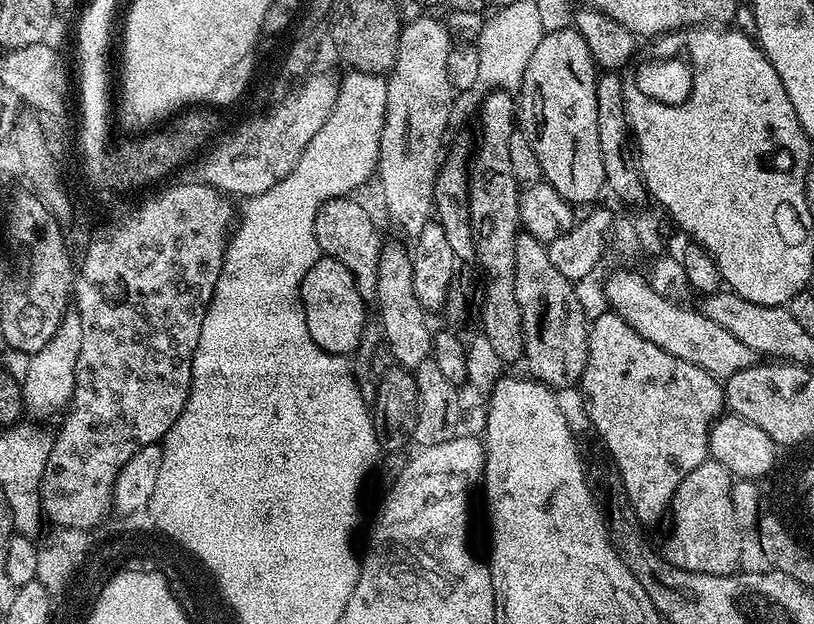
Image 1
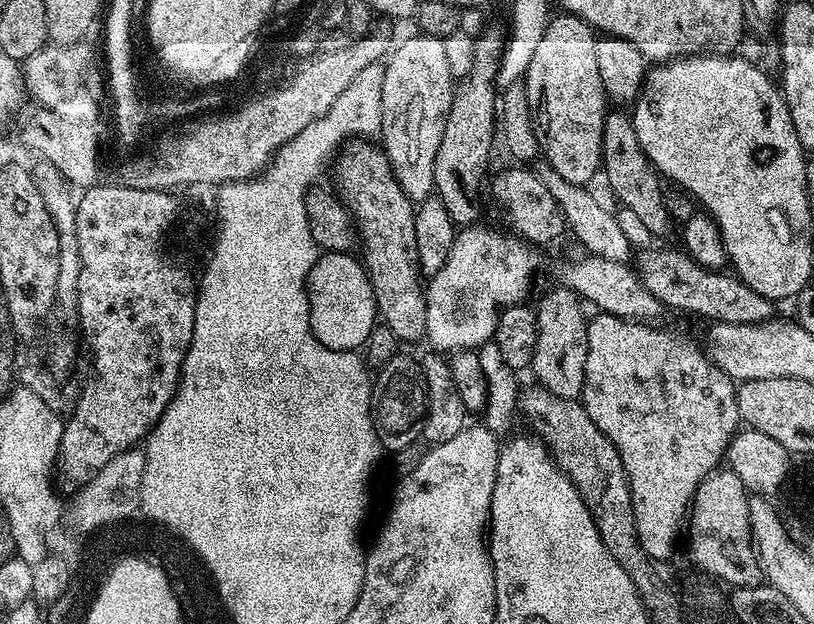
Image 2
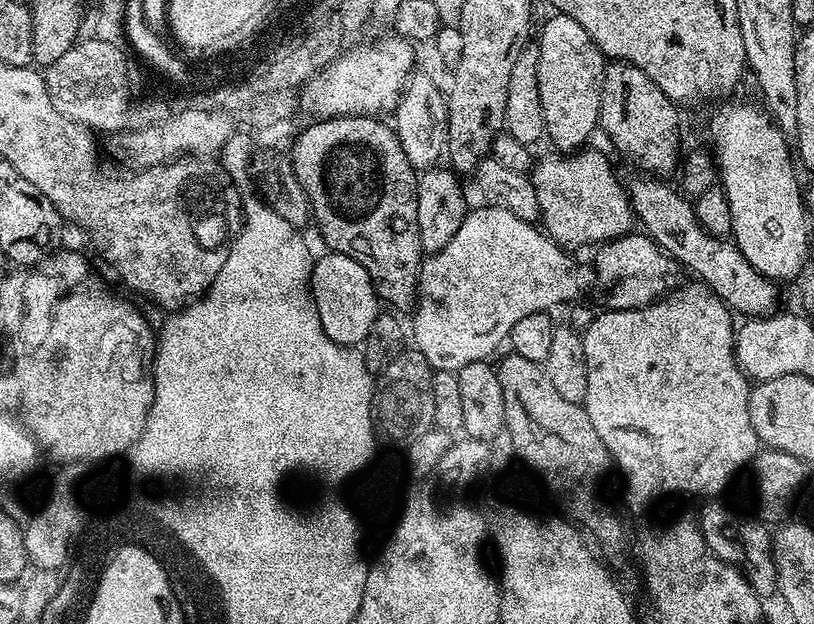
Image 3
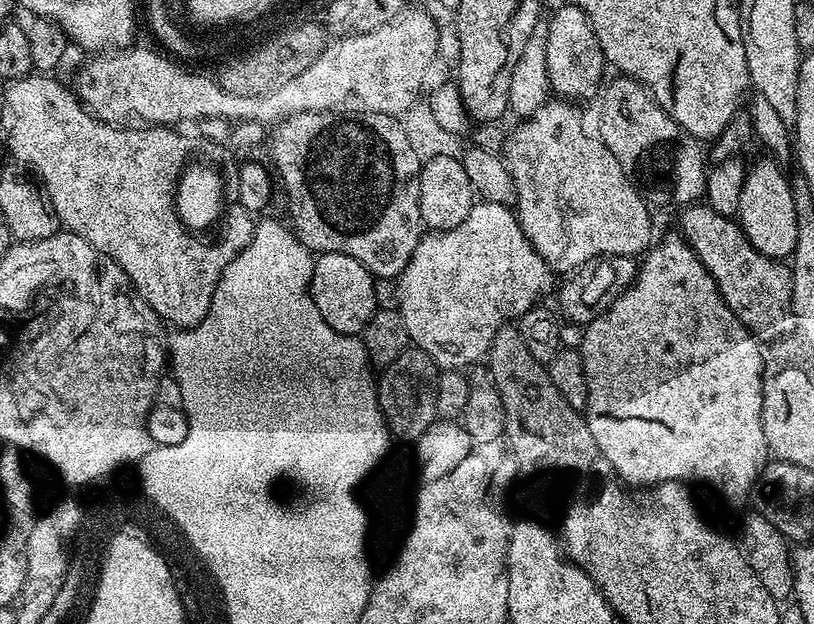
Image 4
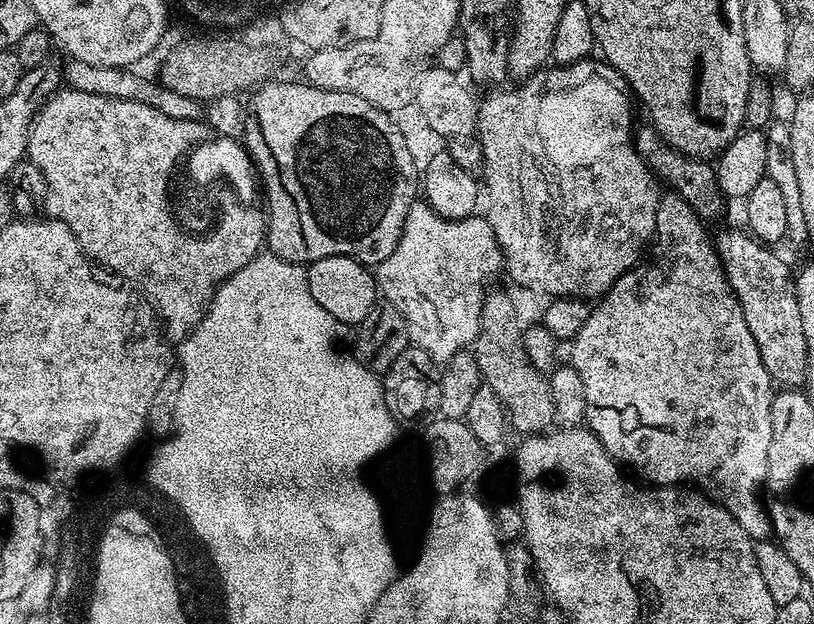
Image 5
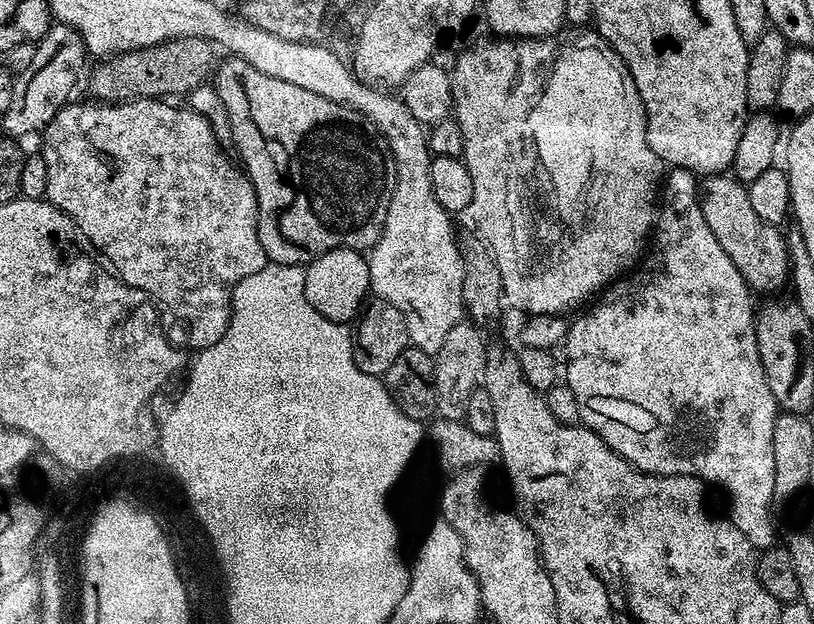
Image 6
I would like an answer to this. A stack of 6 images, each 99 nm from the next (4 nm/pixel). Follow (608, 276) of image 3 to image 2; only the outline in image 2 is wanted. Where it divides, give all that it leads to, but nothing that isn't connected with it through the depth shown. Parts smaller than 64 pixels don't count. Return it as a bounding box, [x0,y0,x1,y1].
[634,248,773,324]

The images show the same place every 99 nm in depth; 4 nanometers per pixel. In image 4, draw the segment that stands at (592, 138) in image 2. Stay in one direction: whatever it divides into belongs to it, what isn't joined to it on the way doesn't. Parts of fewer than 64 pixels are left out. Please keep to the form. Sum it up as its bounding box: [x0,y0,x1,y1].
[546,3,605,102]

